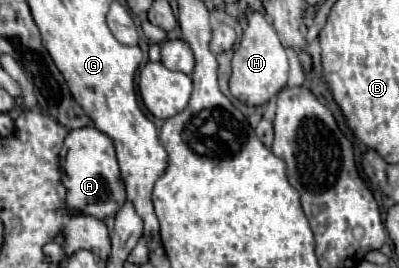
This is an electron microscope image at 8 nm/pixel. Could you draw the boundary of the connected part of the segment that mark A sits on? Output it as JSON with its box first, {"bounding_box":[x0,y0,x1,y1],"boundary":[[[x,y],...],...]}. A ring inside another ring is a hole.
{"bounding_box":[62,126,126,218],"boundary":[[[88,126],[88,128],[70,130],[64,144],[66,144],[68,152],[66,152],[66,160],[64,160],[62,182],[68,188],[70,208],[82,210],[96,218],[106,218],[106,216],[116,214],[126,200],[126,188],[120,178],[112,140],[106,134],[102,134],[100,130]]]}

